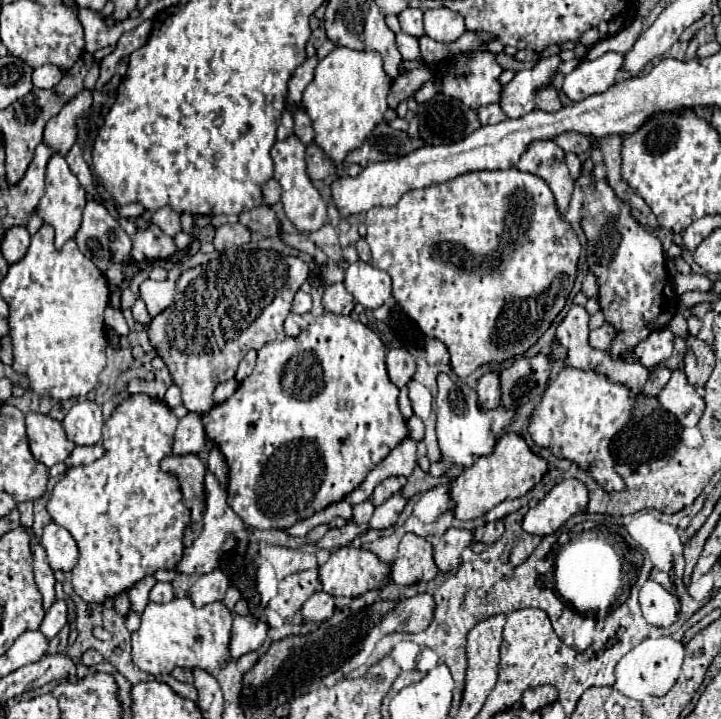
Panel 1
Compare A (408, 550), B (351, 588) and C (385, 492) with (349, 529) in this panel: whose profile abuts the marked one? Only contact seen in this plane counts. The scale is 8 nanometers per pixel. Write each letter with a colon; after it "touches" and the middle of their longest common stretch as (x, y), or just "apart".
A: apart
B: touches (340, 546)
C: apart

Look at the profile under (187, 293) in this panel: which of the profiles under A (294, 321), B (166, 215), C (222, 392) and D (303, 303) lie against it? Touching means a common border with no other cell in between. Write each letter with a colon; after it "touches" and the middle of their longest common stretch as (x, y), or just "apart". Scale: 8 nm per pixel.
A: touches (283, 323)
B: apart
C: touches (215, 387)
D: touches (294, 294)

